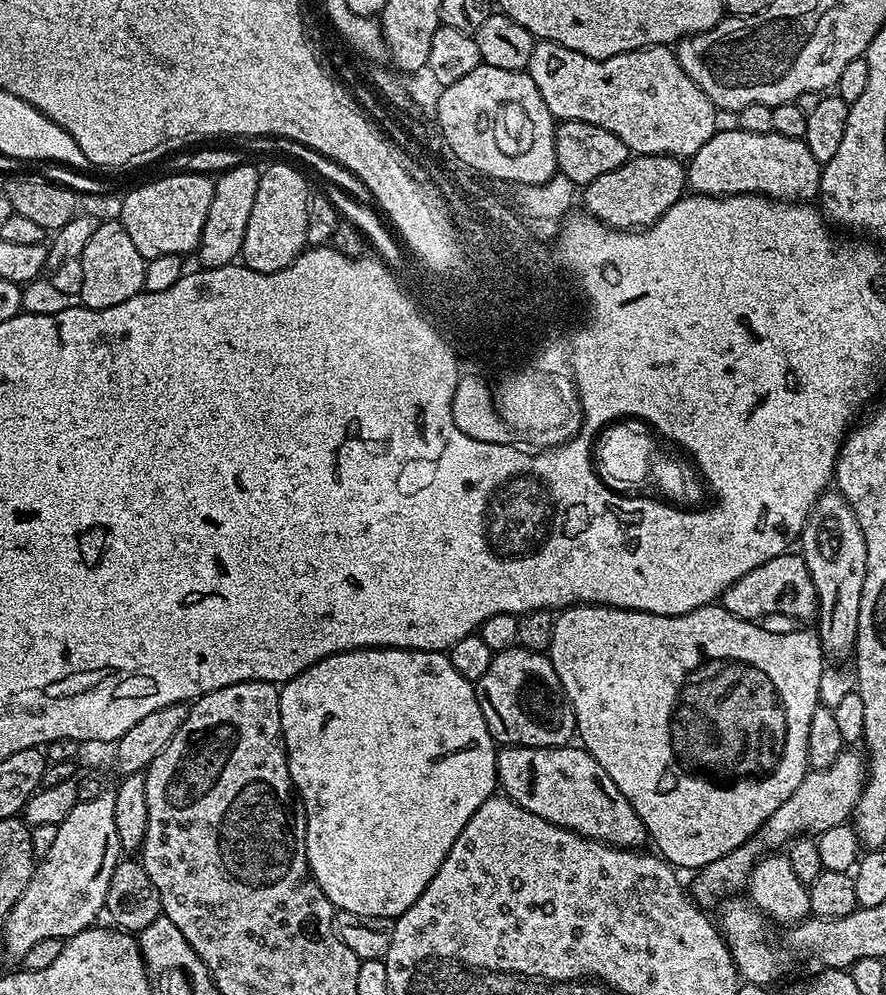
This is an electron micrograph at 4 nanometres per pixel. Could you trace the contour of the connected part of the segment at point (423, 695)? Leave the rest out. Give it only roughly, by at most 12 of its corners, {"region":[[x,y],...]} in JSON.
{"region":[[444,652],[280,688],[308,871],[395,918],[498,788]]}

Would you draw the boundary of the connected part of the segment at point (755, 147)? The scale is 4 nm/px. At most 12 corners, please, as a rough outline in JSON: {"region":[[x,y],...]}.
{"region":[[737,126],[686,164],[702,196],[812,202],[821,167],[803,138]]}

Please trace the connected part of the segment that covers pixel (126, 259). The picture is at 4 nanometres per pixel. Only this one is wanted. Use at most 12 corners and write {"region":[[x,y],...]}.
{"region":[[119,219],[97,223],[79,258],[83,307],[145,291],[146,261]]}

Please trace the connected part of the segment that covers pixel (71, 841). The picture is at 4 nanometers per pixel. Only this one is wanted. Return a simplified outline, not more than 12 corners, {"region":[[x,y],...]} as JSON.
{"region":[[116,793],[77,802],[3,917],[23,961],[97,923],[122,859]]}

